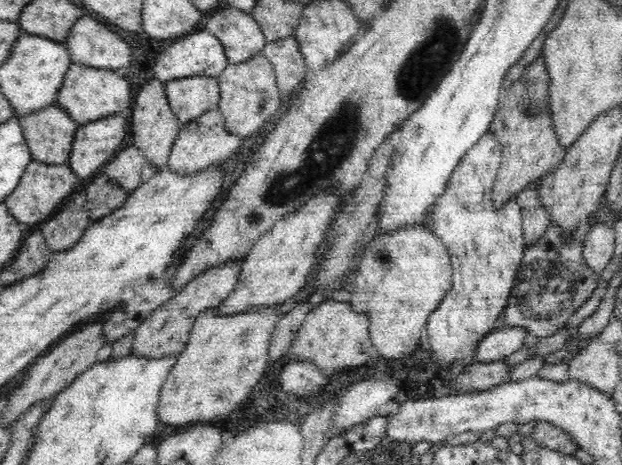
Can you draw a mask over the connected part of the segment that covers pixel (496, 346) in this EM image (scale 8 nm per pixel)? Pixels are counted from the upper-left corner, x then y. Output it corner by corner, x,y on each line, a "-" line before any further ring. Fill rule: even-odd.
503,327
494,333
488,334
480,340
478,348
476,348
476,362
502,361
506,356
516,355
518,350
524,348
524,340
528,336
529,331
523,327

